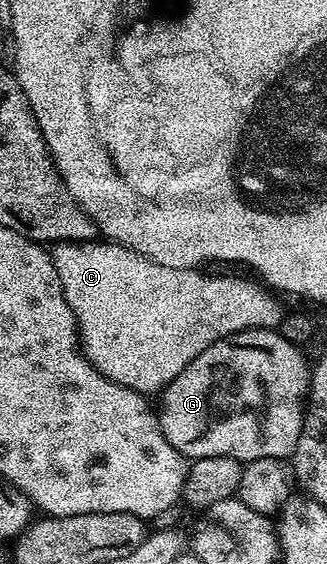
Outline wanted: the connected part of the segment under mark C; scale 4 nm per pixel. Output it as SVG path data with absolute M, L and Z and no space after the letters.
M95 239L93 241L59 241L57 244L53 246L52 256L54 259L54 266L56 267L56 275L60 279L60 287L64 291L64 295L68 299L68 307L72 307L72 311L74 312L74 317L78 321L78 336L80 338L80 348L83 353L85 353L86 358L90 362L94 364L94 366L100 370L108 379L112 379L116 383L120 383L124 387L128 387L129 389L134 389L137 393L143 395L151 395L150 393L157 394L159 391L166 388L169 385L172 379L176 379L176 375L180 375L180 371L184 371L184 367L188 367L188 363L192 363L192 359L196 359L196 355L200 355L205 349L208 347L212 347L212 343L216 343L220 339L224 339L225 337L230 337L234 333L243 333L246 329L272 329L277 330L282 323L282 319L284 316L284 309L282 309L282 305L277 301L275 294L271 292L269 288L263 287L257 280L254 281L245 281L242 277L213 277L210 273L202 273L206 271L199 271L198 269L177 269L176 267L164 267L160 263L156 263L155 261L149 261L147 257L144 255L140 255L136 251L132 251L129 249L127 245L120 245L116 241L112 241L109 239Z

